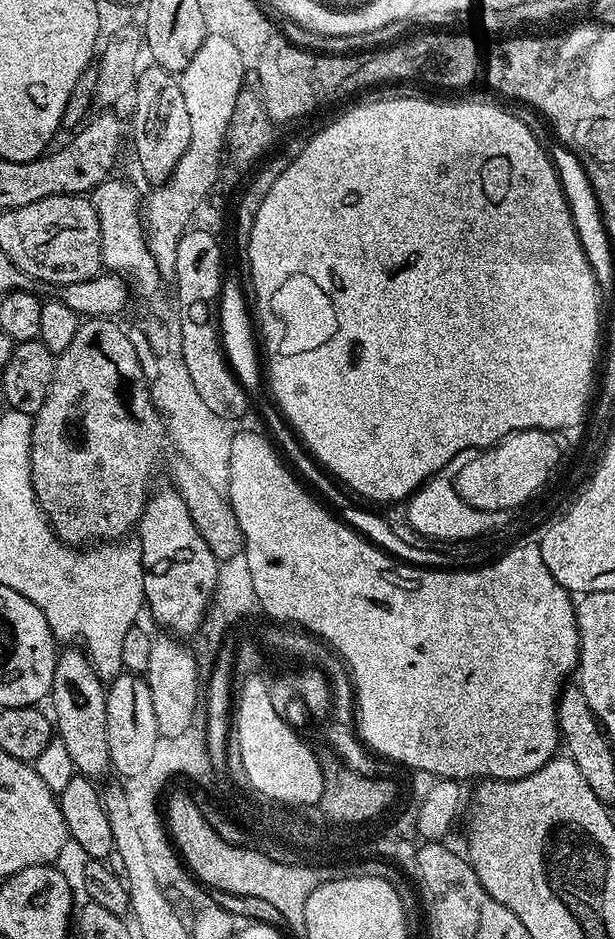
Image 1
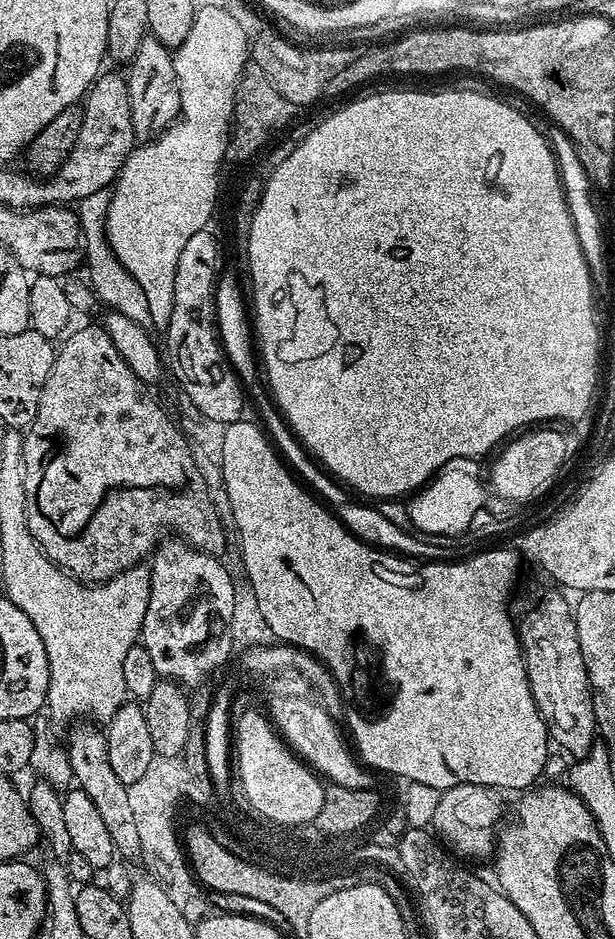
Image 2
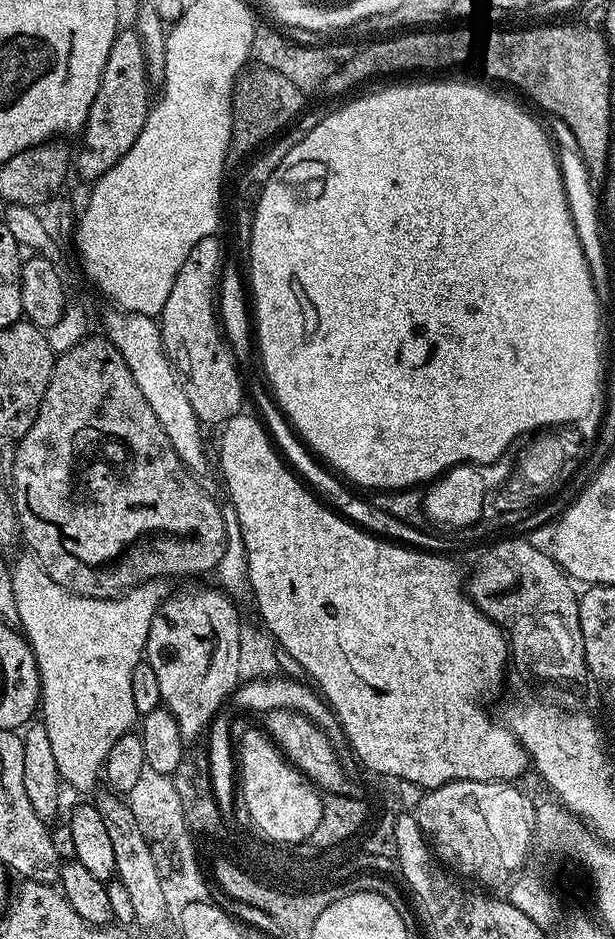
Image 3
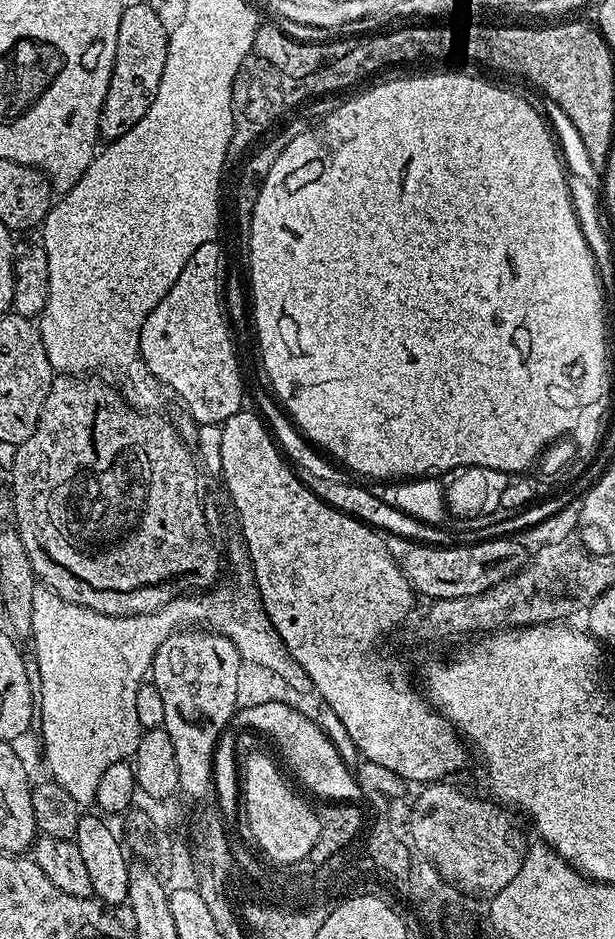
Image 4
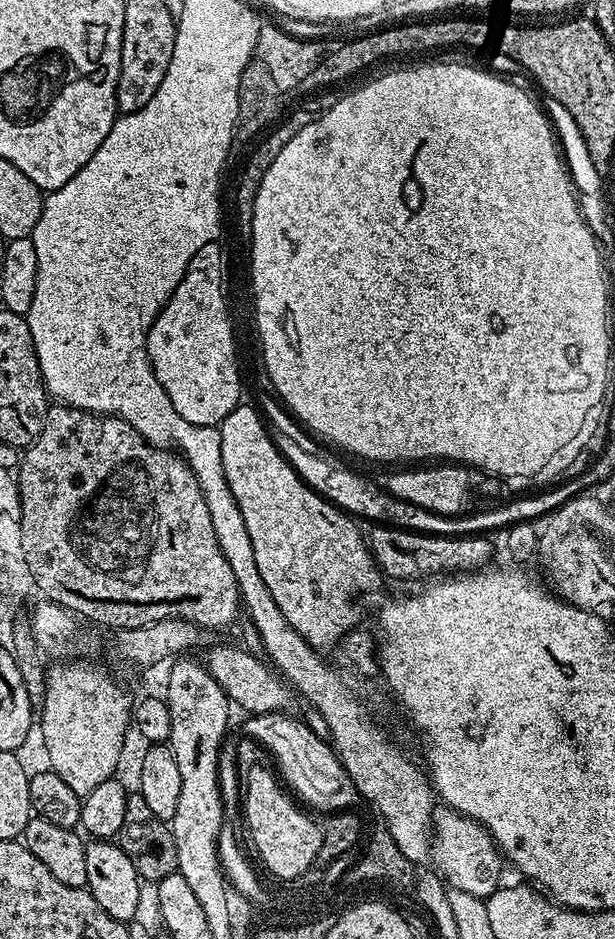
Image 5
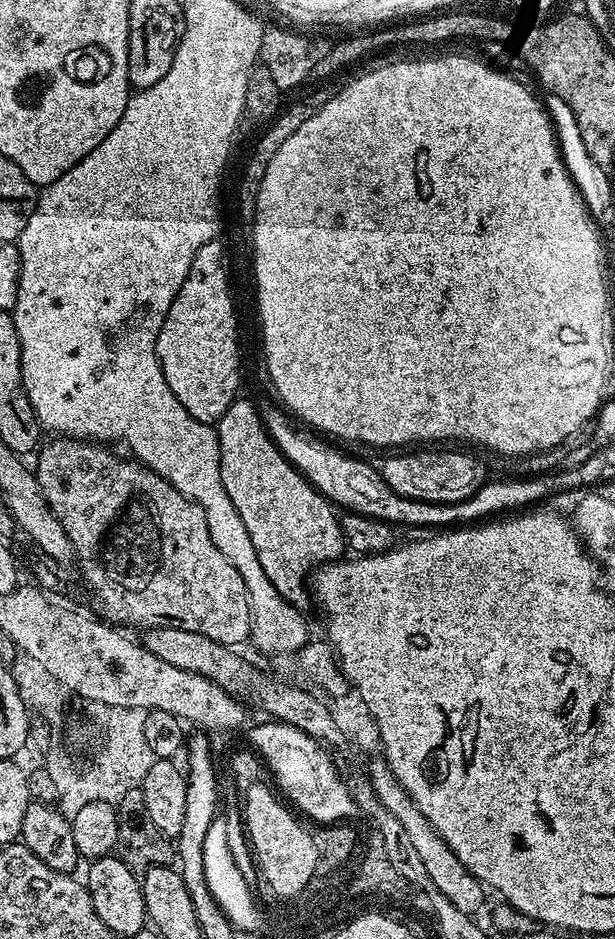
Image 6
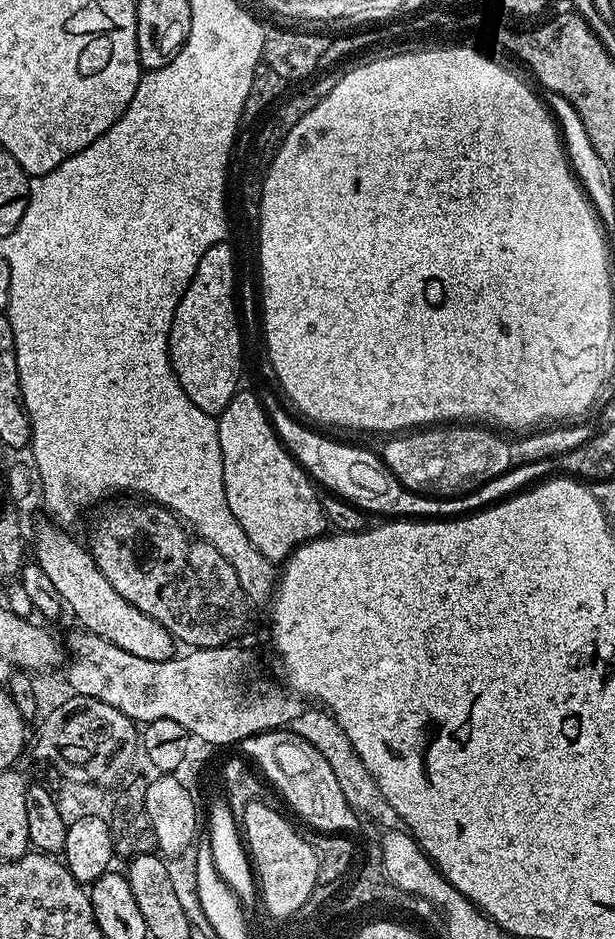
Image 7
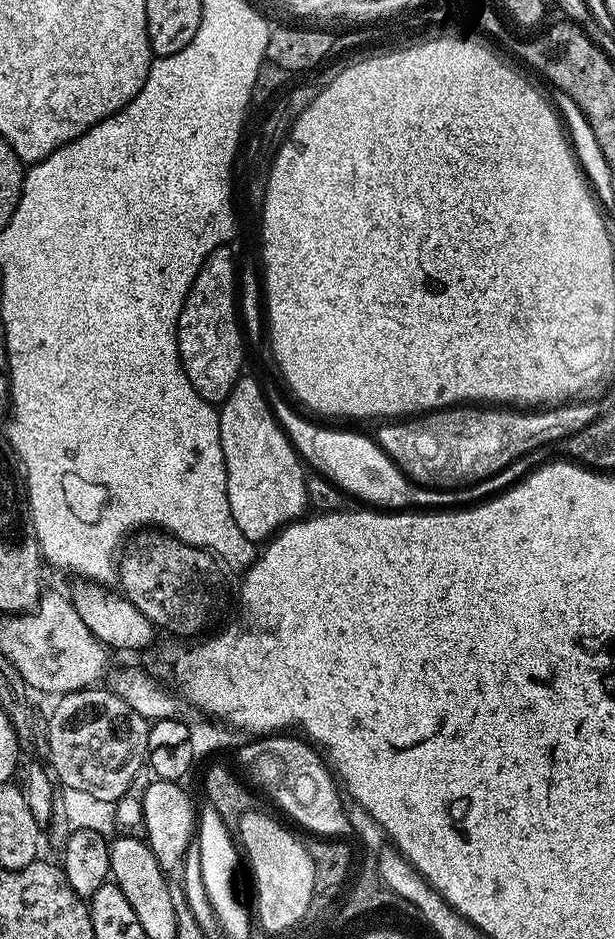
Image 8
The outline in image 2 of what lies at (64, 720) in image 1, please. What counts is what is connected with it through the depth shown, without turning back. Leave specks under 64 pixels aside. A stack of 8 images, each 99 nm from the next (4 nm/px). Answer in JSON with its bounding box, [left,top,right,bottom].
[66,722,141,856]

